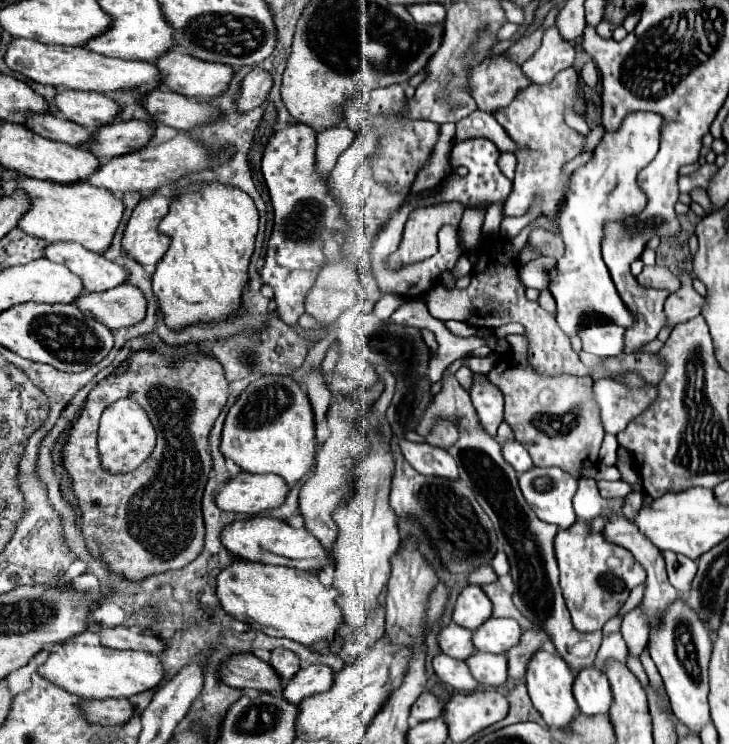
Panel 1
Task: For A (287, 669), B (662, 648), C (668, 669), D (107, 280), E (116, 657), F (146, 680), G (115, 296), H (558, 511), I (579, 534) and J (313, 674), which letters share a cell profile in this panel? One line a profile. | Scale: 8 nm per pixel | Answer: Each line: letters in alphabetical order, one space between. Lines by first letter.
A
B C
D
E F
G
H
I
J

